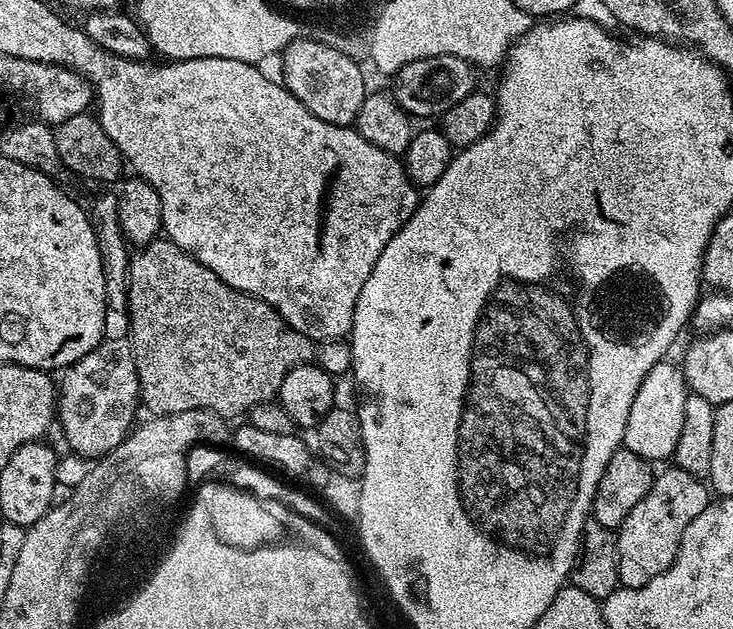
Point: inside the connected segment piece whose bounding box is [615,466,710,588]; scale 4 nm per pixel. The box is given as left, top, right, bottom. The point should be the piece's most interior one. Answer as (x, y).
(646, 544)

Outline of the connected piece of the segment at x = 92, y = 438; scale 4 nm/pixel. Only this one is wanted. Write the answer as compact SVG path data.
M109 335L90 354L76 364L71 364L63 373L64 381L58 384L58 428L64 431L64 440L78 456L101 458L112 452L132 432L136 416L136 404L141 403L140 383L134 366L131 339Z

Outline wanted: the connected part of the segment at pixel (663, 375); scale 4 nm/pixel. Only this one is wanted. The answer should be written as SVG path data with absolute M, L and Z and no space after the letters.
M665 358L656 364L646 378L642 378L642 386L638 386L638 394L634 394L634 403L630 405L630 418L626 418L623 447L634 450L642 459L649 462L675 457L678 438L682 438L682 418L686 418L686 398L690 395L688 383L684 380L684 369L679 363L671 364Z

